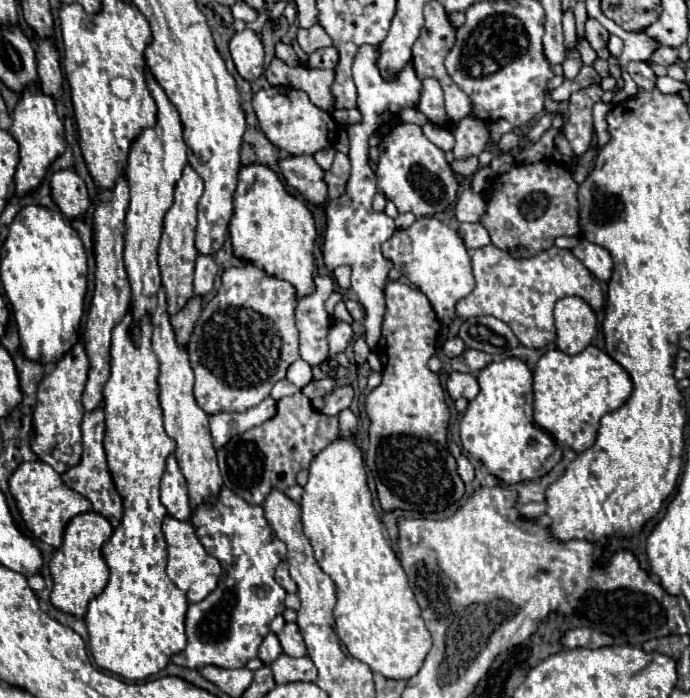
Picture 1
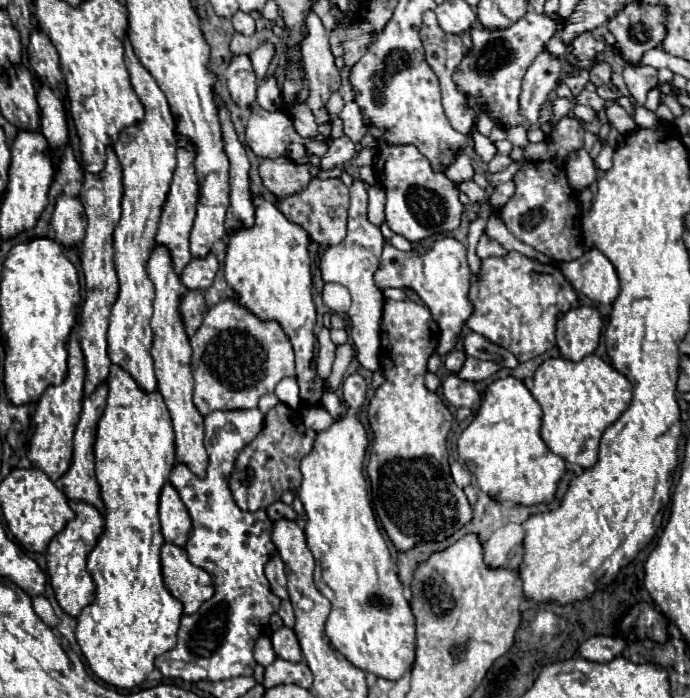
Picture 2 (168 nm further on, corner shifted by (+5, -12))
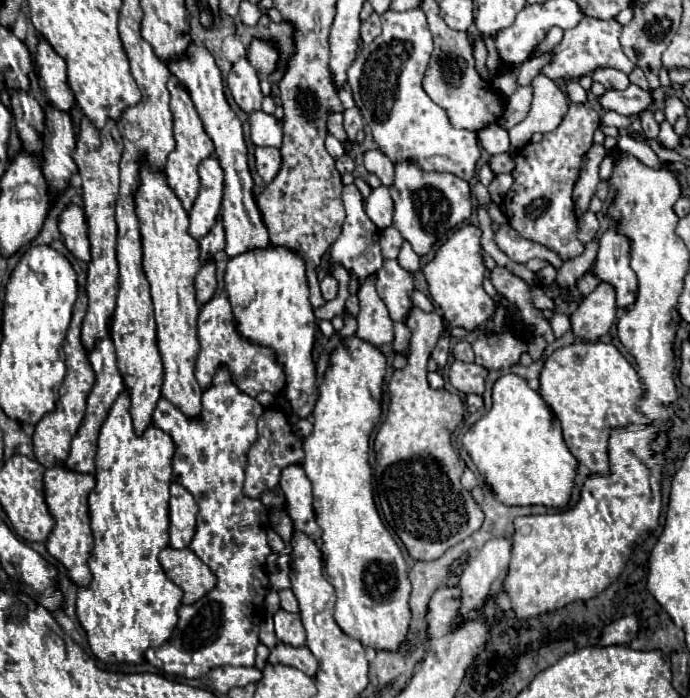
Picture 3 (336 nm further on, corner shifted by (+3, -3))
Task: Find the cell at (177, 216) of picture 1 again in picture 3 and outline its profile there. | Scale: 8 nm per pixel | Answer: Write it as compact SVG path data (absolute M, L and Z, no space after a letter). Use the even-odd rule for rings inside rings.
M171 75L167 89L171 93L171 113L173 113L173 135L175 135L175 151L169 153L167 163L165 163L165 173L167 173L167 181L169 187L175 191L175 195L181 199L183 207L189 211L197 199L199 193L199 173L197 167L203 159L207 159L209 155L213 155L213 147L211 147L211 139L207 139L207 133L203 131L203 123L195 111L195 105L189 97L189 91L183 87L183 83Z

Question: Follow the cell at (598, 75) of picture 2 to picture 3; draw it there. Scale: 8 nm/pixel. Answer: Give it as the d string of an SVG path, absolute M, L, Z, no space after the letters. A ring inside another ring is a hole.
M599 69L599 71L595 71L591 77L593 77L593 81L601 83L605 89L623 91L623 89L629 87L627 75L623 75L621 71L615 71L615 69Z

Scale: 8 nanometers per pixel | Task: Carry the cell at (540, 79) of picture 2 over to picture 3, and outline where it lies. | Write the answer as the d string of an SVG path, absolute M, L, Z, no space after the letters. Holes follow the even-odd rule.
M519 87L507 103L507 111L503 115L505 119L505 129L509 131L517 123L521 123L527 117L527 111L531 107L531 87Z

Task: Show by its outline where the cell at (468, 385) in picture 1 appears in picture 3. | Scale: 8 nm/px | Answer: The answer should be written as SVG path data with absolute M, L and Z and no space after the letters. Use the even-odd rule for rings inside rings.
M453 361L451 369L449 369L449 381L461 393L483 395L483 391L485 391L485 375L487 375L487 369L477 365L477 363Z

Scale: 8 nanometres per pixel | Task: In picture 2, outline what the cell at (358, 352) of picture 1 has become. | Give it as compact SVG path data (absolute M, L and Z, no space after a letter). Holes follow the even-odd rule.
M359 374L343 380L349 410L329 430L317 434L311 454L301 460L303 482L297 496L307 516L305 538L315 558L315 586L333 606L325 634L353 666L385 680L399 680L415 664L415 616L403 596L403 586L367 496L363 476L367 432L357 420L365 390L367 384Z

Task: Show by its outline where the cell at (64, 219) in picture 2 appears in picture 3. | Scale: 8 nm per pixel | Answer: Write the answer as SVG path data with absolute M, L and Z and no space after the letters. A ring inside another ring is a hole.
M69 205L59 217L59 231L65 241L65 247L79 259L89 263L89 239L87 239L87 221L85 213L77 205Z

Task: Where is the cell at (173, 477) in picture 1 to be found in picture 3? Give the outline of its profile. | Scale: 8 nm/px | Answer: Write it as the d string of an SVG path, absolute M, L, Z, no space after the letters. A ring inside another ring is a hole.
M179 483L171 485L171 547L173 549L185 549L189 547L193 535L195 535L195 517L197 517L197 503L193 495L181 487Z

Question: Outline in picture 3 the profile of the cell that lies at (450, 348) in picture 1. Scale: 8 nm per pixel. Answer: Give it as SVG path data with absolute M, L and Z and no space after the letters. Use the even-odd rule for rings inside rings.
M461 339L461 341L453 347L453 357L455 357L455 359L459 359L459 361L465 361L465 363L471 363L471 361L475 359L475 353L473 353L473 349L471 349L469 341Z

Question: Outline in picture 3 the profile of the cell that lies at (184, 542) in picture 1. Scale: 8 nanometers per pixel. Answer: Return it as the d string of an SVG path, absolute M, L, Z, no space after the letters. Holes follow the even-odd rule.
M167 547L159 553L159 563L165 575L183 589L181 603L185 605L199 601L217 583L211 569L191 549L179 551Z

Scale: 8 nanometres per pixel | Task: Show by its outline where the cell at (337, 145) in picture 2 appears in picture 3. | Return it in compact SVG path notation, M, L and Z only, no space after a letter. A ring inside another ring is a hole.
M353 107L353 109L347 109L345 113L345 131L347 131L347 135L349 135L349 141L355 141L355 135L357 135L357 131L359 129L363 129L363 117L361 117L361 111L357 109L357 107Z

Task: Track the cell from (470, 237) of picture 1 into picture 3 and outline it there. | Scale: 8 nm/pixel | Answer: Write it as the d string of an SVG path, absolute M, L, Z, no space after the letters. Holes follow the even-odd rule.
M503 223L497 229L495 243L509 259L513 259L517 263L527 263L529 259L541 259L541 261L547 261L549 265L553 265L555 269L559 269L563 265L563 259L555 251L521 237L509 223Z

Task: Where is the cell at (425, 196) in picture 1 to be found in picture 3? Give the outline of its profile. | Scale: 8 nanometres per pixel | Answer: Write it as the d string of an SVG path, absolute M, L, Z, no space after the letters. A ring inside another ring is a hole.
M415 163L395 165L395 183L391 187L391 197L395 201L393 225L401 231L403 239L411 243L413 251L419 257L427 255L437 241L457 229L463 221L467 221L473 211L471 189L467 181L451 173L419 171Z

